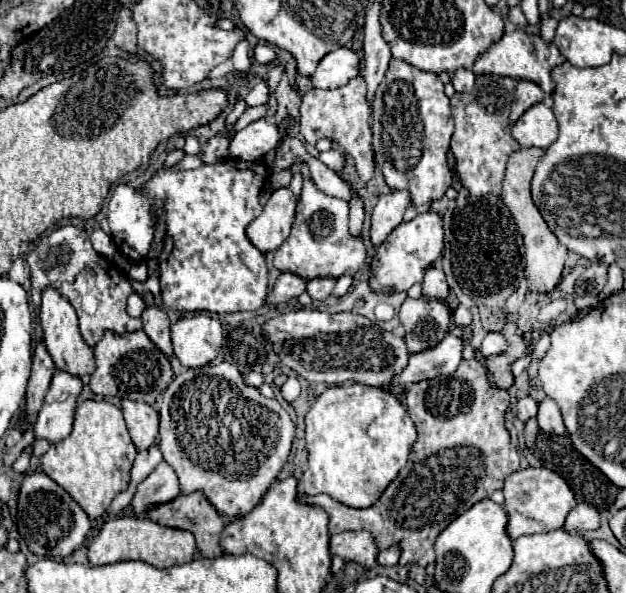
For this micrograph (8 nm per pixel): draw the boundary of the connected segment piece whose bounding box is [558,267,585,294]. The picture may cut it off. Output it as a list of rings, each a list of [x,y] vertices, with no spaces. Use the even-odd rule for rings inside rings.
[[[576,267],[572,270],[570,274],[564,276],[559,284],[559,289],[566,294],[573,294],[574,293],[574,286],[577,278],[583,273],[585,267]]]

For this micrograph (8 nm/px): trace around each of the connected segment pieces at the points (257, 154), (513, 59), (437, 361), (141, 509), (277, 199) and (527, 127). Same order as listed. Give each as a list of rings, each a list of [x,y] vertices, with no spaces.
[[[265,118],[251,122],[247,128],[239,130],[231,144],[229,156],[237,160],[261,160],[271,148],[277,146],[279,140],[279,126],[267,122]]]
[[[513,30],[513,32],[505,32],[499,42],[491,44],[491,48],[479,56],[479,60],[473,66],[473,72],[511,76],[517,80],[525,78],[525,80],[539,84],[543,88],[543,92],[547,96],[551,96],[553,88],[555,88],[555,82],[551,80],[551,68],[559,66],[563,62],[565,62],[565,56],[559,52],[559,48],[555,44],[543,42],[539,34],[527,34],[525,30]]]
[[[445,336],[441,344],[427,348],[425,352],[415,352],[409,356],[409,364],[393,376],[393,386],[409,388],[415,382],[435,378],[439,374],[449,376],[457,370],[463,354],[463,340],[455,336]]]
[[[161,462],[137,488],[133,500],[131,500],[131,510],[135,516],[145,516],[145,512],[155,506],[169,502],[181,494],[177,474],[173,468],[165,462]]]
[[[279,188],[273,192],[263,212],[247,226],[247,238],[259,252],[277,250],[289,236],[297,198],[289,188]]]
[[[539,102],[531,106],[511,128],[513,138],[521,146],[537,146],[537,148],[549,148],[557,140],[557,120],[553,116],[553,110]]]

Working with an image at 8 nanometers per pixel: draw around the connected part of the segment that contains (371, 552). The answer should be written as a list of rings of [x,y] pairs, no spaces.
[[[349,530],[329,536],[331,554],[341,556],[345,562],[353,560],[365,568],[377,566],[377,544],[365,530]]]

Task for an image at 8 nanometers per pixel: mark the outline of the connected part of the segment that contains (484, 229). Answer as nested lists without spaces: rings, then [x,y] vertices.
[[[461,188],[457,194],[451,230],[453,274],[461,290],[477,304],[483,328],[487,332],[501,332],[505,324],[505,300],[517,288],[523,272],[523,238],[513,222],[513,216],[501,198],[473,198],[467,188]]]

